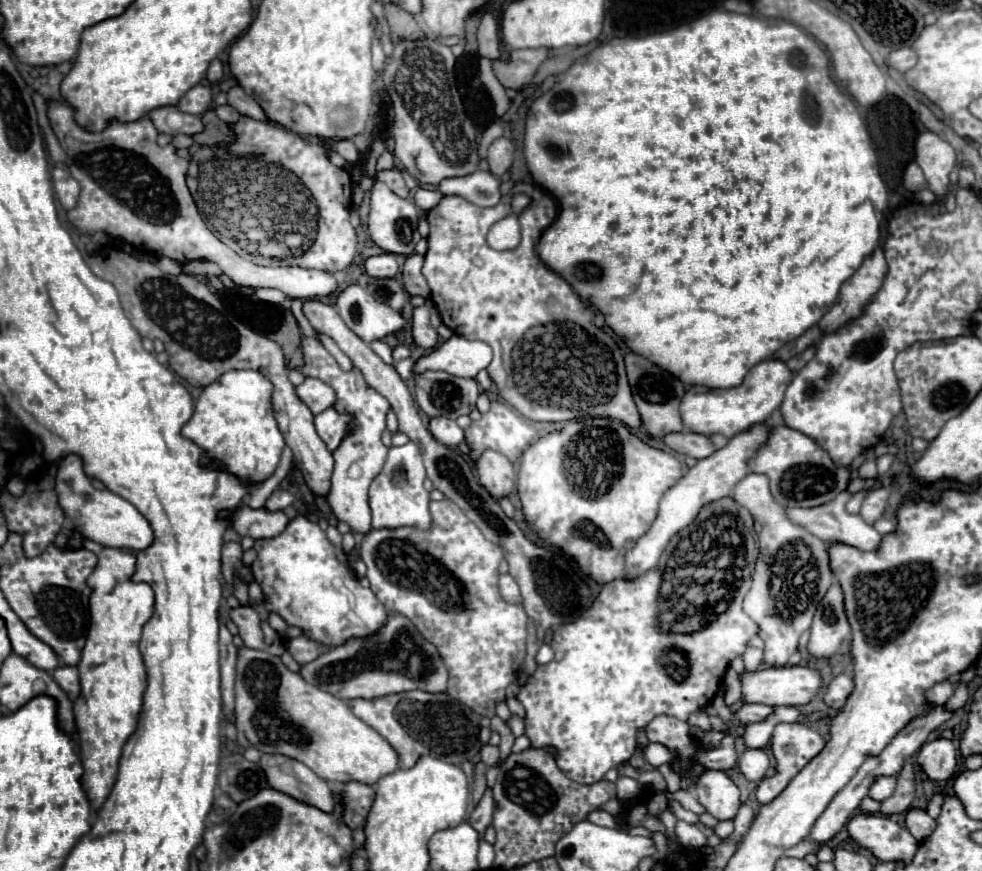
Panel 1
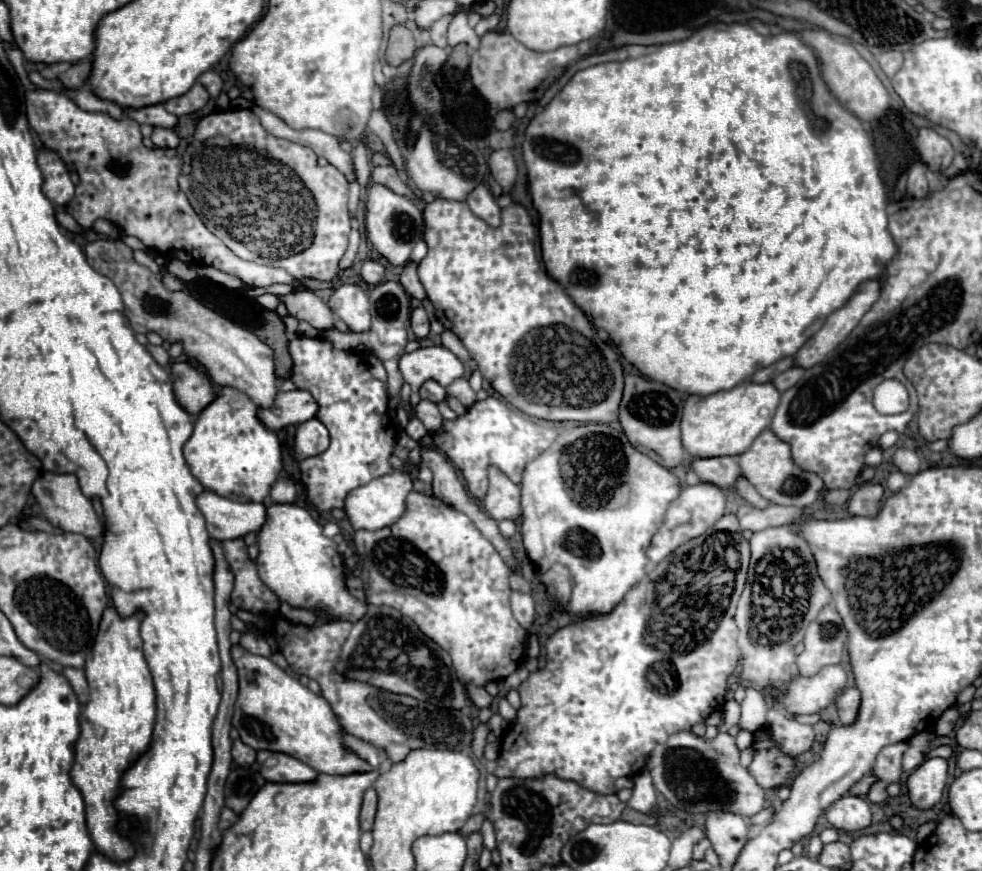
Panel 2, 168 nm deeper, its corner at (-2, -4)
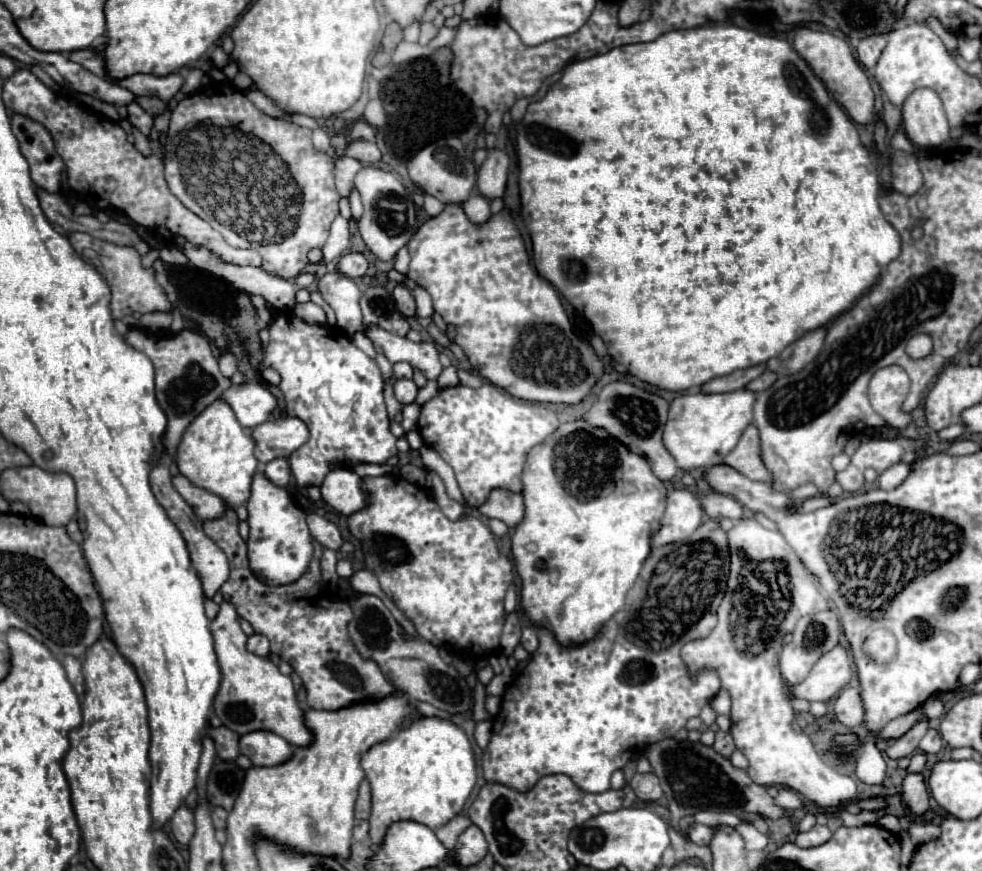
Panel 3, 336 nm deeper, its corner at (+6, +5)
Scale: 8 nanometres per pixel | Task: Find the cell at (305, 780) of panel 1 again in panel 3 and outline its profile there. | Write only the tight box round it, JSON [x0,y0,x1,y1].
[240,733,294,767]

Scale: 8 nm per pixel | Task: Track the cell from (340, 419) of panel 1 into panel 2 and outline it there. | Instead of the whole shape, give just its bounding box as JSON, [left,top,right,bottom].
[294,418,330,460]

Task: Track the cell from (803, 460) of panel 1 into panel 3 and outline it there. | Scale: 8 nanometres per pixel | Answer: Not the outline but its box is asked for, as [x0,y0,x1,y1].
[724,425,772,483]

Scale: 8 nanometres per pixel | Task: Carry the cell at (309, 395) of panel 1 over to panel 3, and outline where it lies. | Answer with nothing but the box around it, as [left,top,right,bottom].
[222,381,278,429]

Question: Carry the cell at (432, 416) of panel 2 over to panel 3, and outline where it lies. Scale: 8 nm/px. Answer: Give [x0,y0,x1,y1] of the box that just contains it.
[394,379,418,405]

